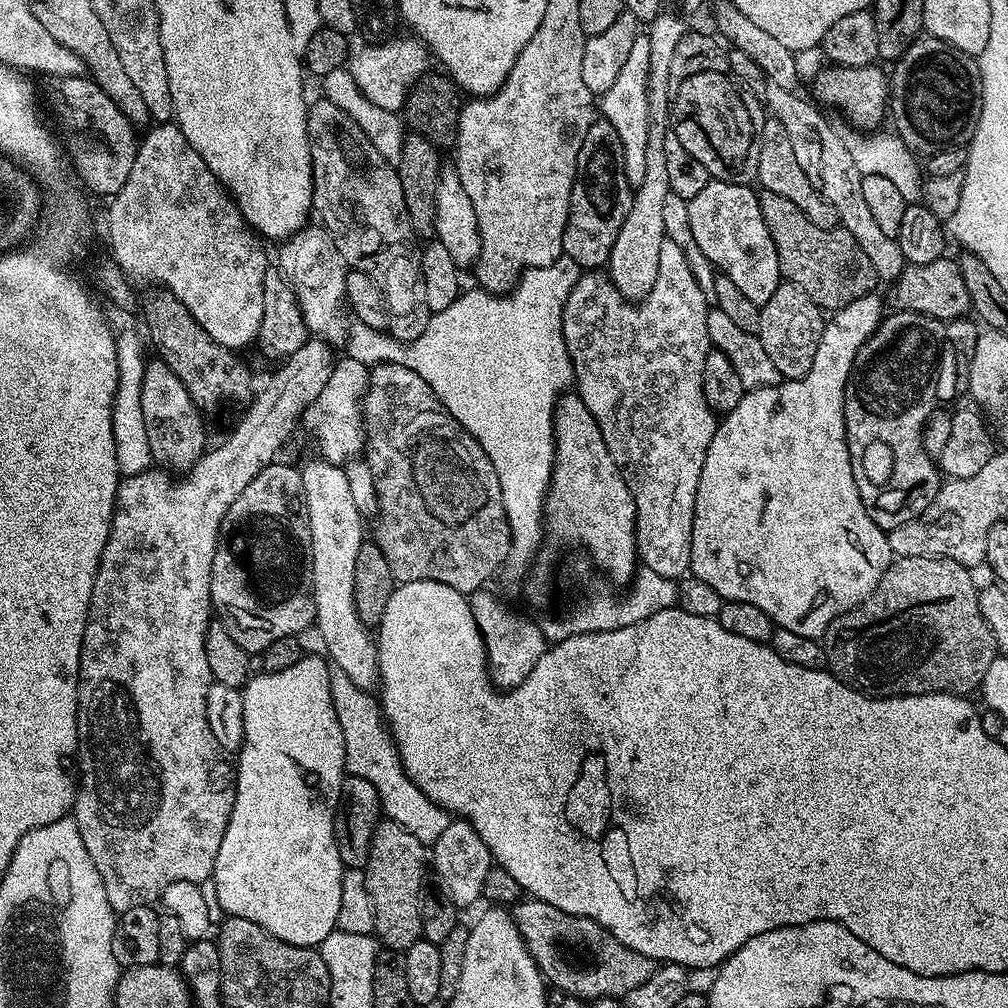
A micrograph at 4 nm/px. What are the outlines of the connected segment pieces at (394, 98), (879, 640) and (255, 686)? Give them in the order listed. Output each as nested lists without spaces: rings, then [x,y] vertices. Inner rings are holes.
[[[408,36],[401,40],[388,38],[383,42],[368,42],[365,48],[360,48],[357,52],[355,49],[347,61],[348,73],[354,78],[354,82],[358,82],[358,90],[362,90],[362,94],[366,94],[366,98],[370,98],[374,106],[382,106],[382,110],[399,113],[405,107],[412,85],[429,71],[430,53],[423,40]]]
[[[902,556],[893,559],[873,592],[857,608],[851,608],[850,611],[834,618],[825,630],[822,643],[828,659],[827,671],[851,688],[858,688],[861,692],[878,696],[917,696],[923,692],[953,692],[956,696],[967,697],[972,694],[968,692],[976,692],[986,678],[986,670],[990,670],[990,662],[994,662],[994,658],[998,655],[998,648],[996,648],[997,633],[989,626],[988,619],[980,609],[978,584],[972,581],[972,576],[973,573],[969,569],[941,556]]]
[[[301,658],[287,670],[261,671],[242,689],[245,738],[234,764],[236,797],[210,884],[216,887],[214,904],[228,916],[258,922],[262,930],[282,942],[310,948],[337,931],[345,866],[334,842],[334,814],[345,778],[344,743],[334,702],[328,697],[326,668],[316,660]]]

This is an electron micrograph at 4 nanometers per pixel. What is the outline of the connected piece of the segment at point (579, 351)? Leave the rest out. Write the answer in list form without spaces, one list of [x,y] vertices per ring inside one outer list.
[[[665,239],[660,255],[660,269],[658,278],[645,300],[635,304],[625,300],[624,295],[612,284],[611,279],[603,271],[588,270],[579,278],[575,286],[570,290],[570,298],[566,298],[566,306],[562,314],[562,330],[566,350],[570,354],[572,363],[572,375],[574,388],[586,402],[586,410],[594,414],[594,422],[602,432],[602,438],[606,440],[606,450],[614,458],[614,462],[620,467],[620,473],[624,475],[628,483],[630,494],[634,498],[636,507],[636,554],[641,565],[648,567],[651,574],[662,574],[665,582],[679,581],[691,569],[692,566],[692,519],[694,518],[694,502],[698,490],[698,478],[702,478],[702,464],[706,462],[706,452],[710,450],[712,439],[716,436],[718,423],[717,413],[706,402],[702,374],[704,373],[704,360],[708,357],[710,345],[708,342],[708,314],[710,311],[710,299],[702,292],[695,276],[688,265],[687,254],[674,241]]]

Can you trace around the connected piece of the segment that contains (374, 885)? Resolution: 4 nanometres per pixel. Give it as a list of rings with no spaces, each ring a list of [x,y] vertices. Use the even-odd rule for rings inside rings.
[[[381,819],[370,838],[370,854],[363,871],[366,894],[373,908],[374,932],[385,949],[400,954],[421,939],[420,898],[425,887],[424,868],[426,872],[429,864],[429,849],[418,842],[418,838],[410,834],[410,830],[402,830],[402,826],[390,819]]]

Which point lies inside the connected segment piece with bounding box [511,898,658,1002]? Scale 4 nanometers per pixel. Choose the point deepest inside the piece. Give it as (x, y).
(576, 955)

